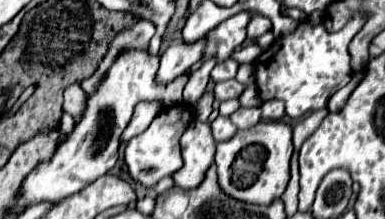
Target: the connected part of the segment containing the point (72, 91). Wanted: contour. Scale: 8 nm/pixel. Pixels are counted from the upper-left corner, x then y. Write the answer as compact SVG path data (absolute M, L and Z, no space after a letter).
M72 84L64 90L64 110L72 114L74 120L76 116L80 116L80 110L84 110L84 102L86 102L86 92L78 84Z

